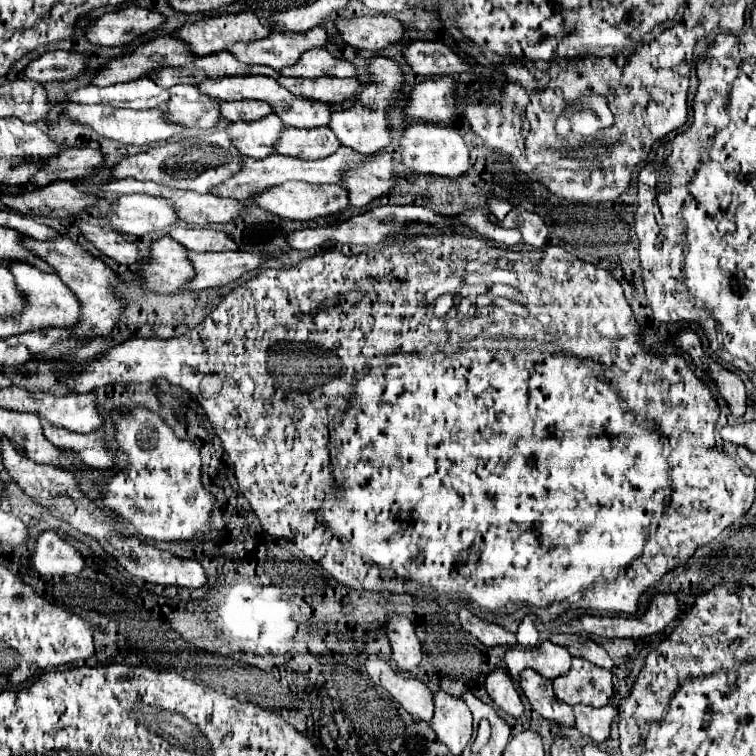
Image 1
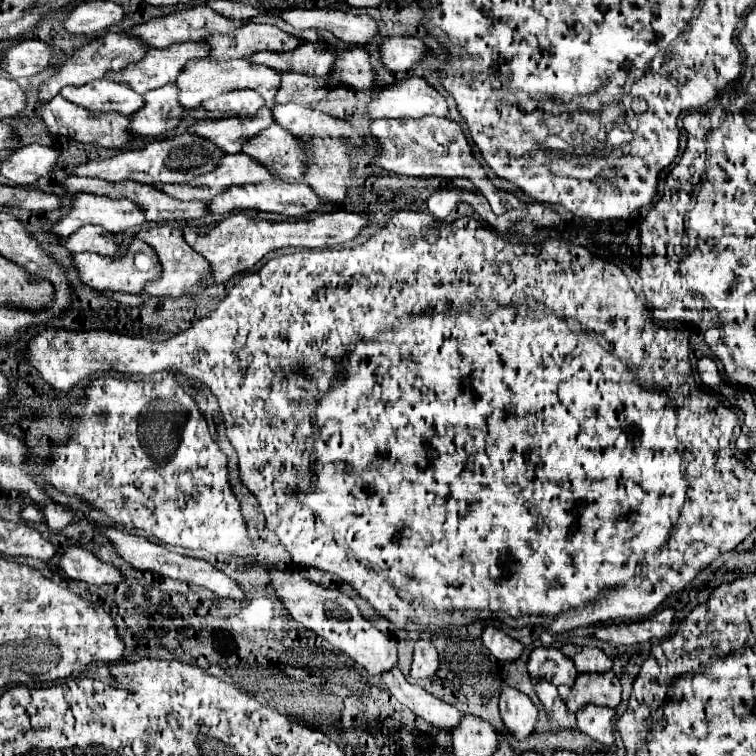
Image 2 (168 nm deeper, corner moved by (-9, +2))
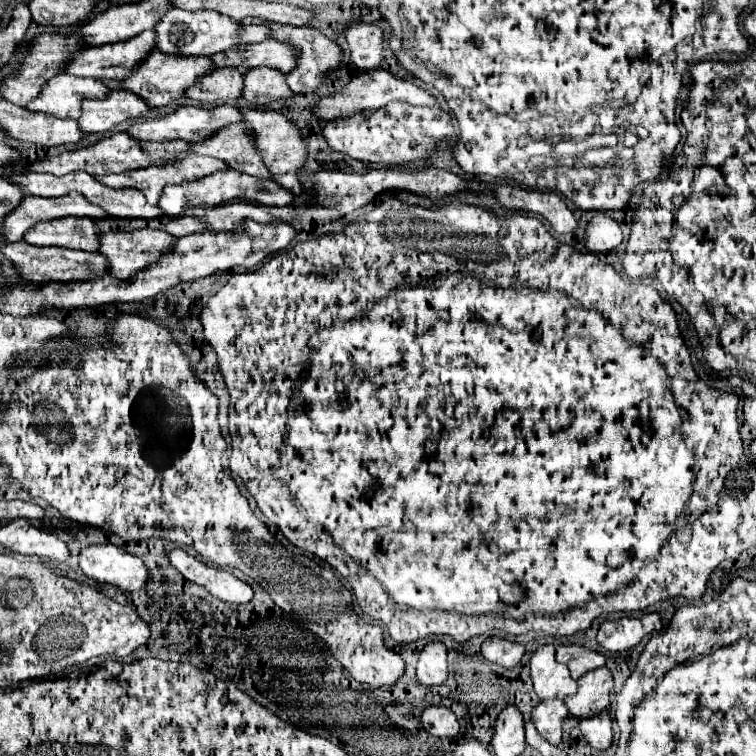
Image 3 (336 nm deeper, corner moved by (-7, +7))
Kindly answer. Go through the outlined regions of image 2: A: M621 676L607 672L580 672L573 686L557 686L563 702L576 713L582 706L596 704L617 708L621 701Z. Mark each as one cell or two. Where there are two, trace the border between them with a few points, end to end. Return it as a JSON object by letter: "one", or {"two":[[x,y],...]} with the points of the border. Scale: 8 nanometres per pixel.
{"A":"one"}

